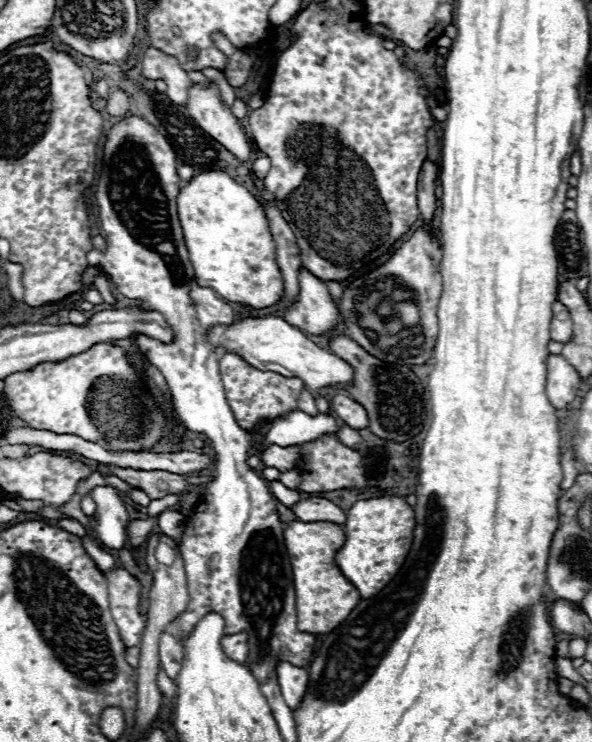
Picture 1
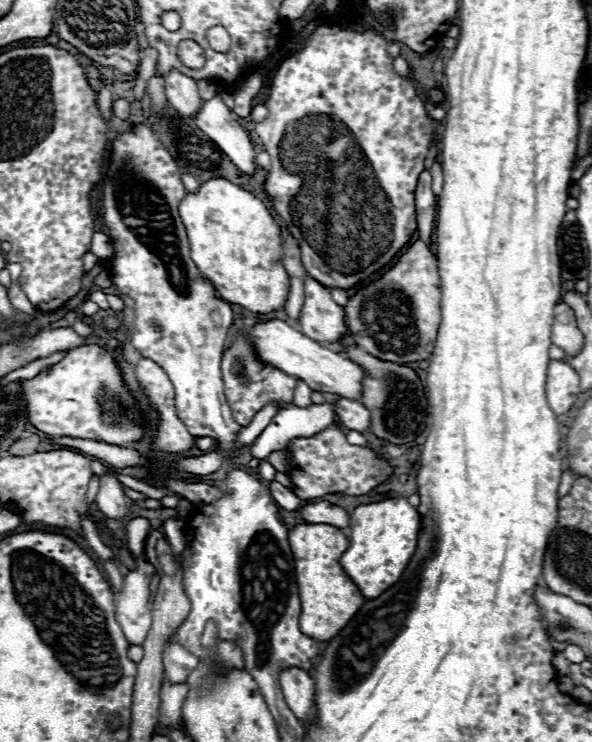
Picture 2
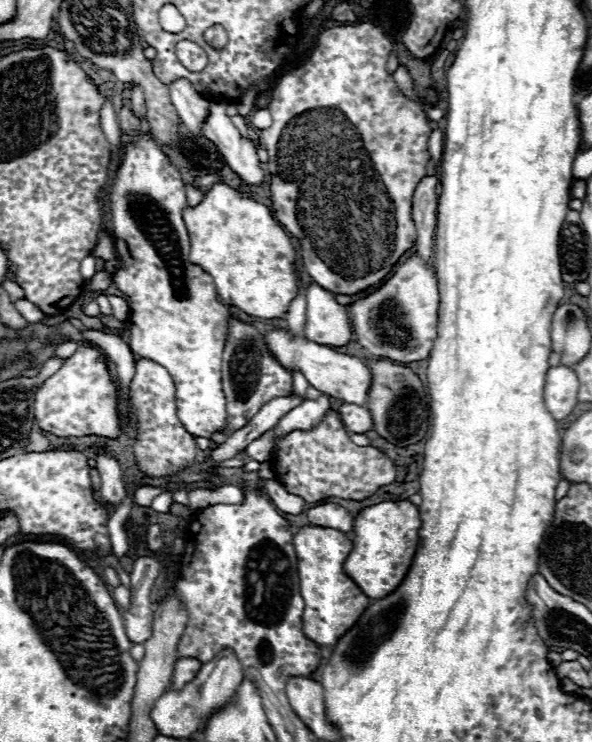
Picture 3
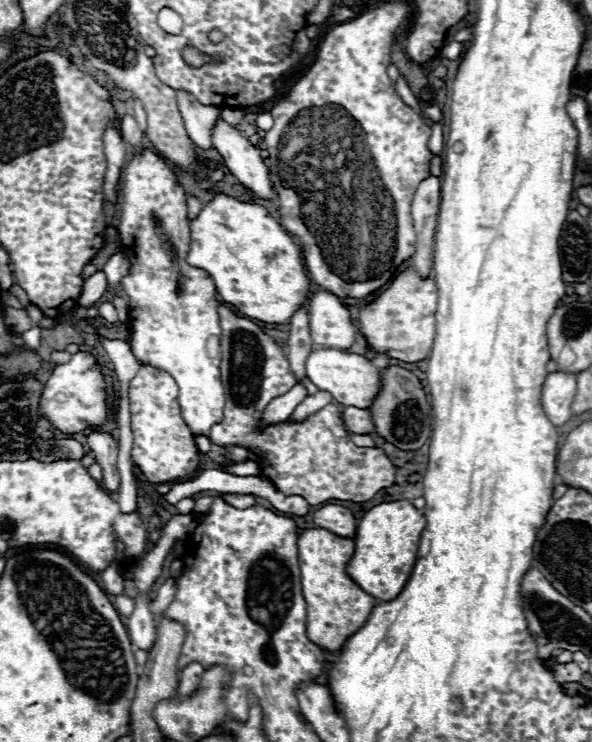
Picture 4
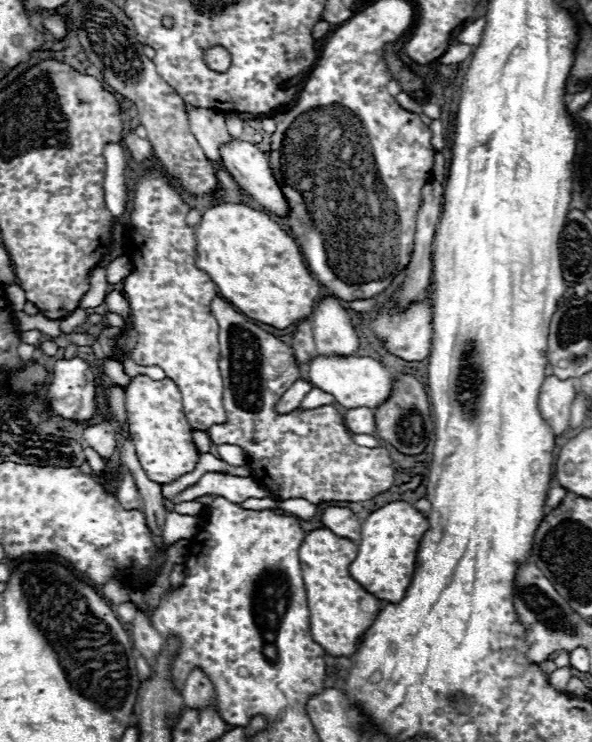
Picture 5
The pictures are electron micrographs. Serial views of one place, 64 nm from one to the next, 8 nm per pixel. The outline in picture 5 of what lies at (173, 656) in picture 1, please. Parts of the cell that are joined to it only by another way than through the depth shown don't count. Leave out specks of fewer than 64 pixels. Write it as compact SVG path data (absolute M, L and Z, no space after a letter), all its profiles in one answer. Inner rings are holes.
M194 668L188 674L184 688L182 688L182 698L186 706L206 706L214 698L212 682L200 668Z

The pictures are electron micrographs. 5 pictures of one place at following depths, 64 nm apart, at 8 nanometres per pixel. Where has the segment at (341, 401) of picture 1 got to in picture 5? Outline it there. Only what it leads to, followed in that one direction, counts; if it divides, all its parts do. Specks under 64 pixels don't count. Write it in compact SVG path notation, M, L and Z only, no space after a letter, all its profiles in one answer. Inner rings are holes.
M350 408L344 414L344 424L352 434L374 434L374 410L372 408Z

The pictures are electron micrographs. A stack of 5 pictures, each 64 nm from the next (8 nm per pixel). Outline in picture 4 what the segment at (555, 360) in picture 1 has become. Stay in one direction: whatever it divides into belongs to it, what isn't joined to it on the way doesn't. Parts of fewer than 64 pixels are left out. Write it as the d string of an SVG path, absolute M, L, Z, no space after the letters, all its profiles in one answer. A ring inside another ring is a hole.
M550 372L542 388L542 406L554 426L562 426L572 416L576 396L576 376L568 372Z

